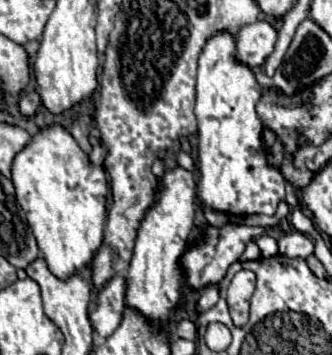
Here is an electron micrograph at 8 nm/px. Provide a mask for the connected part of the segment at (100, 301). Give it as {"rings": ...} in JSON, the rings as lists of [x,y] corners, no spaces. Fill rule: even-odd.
{"rings":[[[114,277],[110,279],[102,291],[98,291],[98,295],[94,297],[92,301],[92,309],[88,311],[90,315],[90,323],[94,327],[94,331],[100,335],[100,337],[110,337],[114,333],[114,329],[118,327],[120,319],[122,319],[122,309],[124,309],[124,277]]]}

